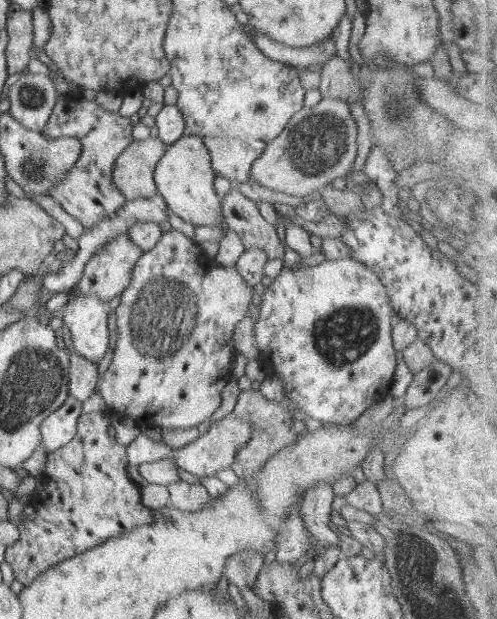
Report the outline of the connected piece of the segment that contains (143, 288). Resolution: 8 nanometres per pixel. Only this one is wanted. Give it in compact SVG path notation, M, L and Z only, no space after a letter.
M177 230L164 232L155 247L152 247L149 251L144 251L135 262L133 277L125 291L123 291L120 304L116 308L118 338L114 350L115 356L103 378L99 379L99 394L106 402L110 413L115 413L123 418L130 418L143 428L158 426L159 428L172 428L173 430L189 429L205 422L205 420L209 420L221 404L223 388L233 378L230 371L231 359L235 351L233 334L237 323L249 312L254 292L253 286L247 285L243 281L243 277L239 275L236 266L219 266L202 251L200 245L194 239L185 236L182 232Z

